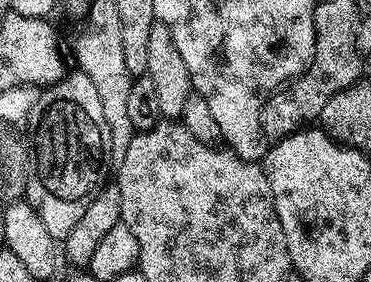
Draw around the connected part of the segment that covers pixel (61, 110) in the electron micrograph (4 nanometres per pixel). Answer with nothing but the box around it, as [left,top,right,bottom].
[25,69,113,241]

